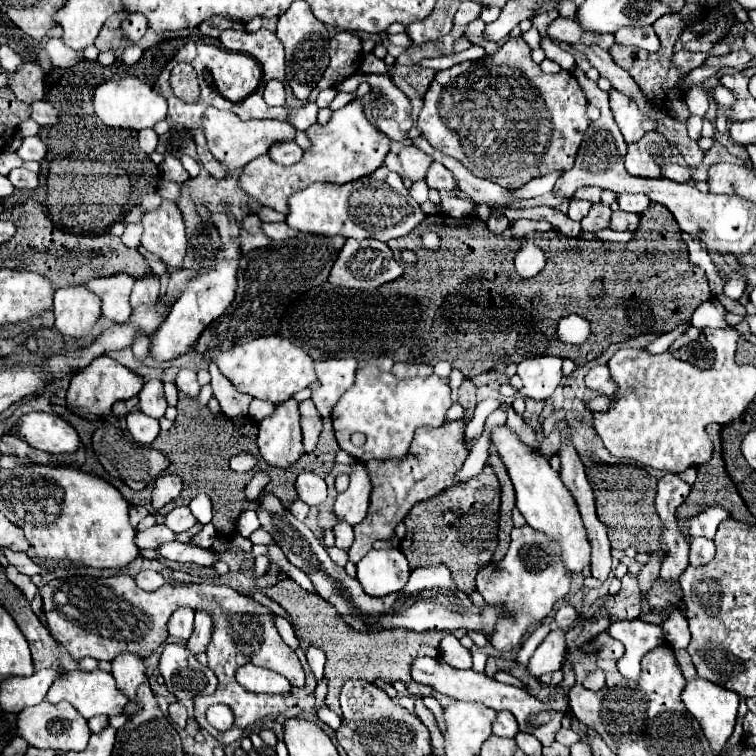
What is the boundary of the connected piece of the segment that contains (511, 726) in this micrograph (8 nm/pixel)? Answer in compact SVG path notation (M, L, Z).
M501 711L493 723L493 735L497 737L515 737L519 733L519 725L509 711Z

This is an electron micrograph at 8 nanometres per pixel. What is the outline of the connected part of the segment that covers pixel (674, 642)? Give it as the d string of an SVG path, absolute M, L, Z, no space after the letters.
M673 611L673 615L669 615L663 623L663 633L667 643L673 649L687 649L689 645L689 627L687 627L687 617L683 611Z

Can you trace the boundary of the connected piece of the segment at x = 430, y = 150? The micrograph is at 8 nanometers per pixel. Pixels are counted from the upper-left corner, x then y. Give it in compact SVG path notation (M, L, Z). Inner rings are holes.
M417 135L413 139L413 145L423 149L427 155L431 155L435 161L439 161L441 165L445 165L449 171L453 171L453 175L457 175L459 179L459 189L465 191L469 197L473 197L475 203L485 203L485 205L511 205L511 197L507 195L507 189L501 189L497 183L491 183L489 179L481 179L475 177L469 169L465 169L461 163L457 163L457 159L441 153L439 149L431 147L429 141L425 139L425 135Z

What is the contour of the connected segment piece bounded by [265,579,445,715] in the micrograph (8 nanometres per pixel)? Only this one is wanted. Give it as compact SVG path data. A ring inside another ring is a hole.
M283 579L275 583L273 587L265 589L265 595L273 601L277 601L291 617L291 625L295 629L295 635L305 639L309 645L321 647L327 653L325 663L325 677L329 679L329 693L325 697L325 703L329 709L333 709L337 715L341 715L339 709L339 693L345 681L349 679L365 679L369 683L375 683L377 679L391 683L391 681L403 681L407 685L409 695L425 697L431 695L431 687L425 687L421 683L413 683L409 675L409 663L417 655L429 655L439 657L439 643L445 637L445 631L405 631L405 629L393 629L393 631L355 631L347 625L347 621L325 603L319 595L311 595L305 589L301 589L293 579Z

